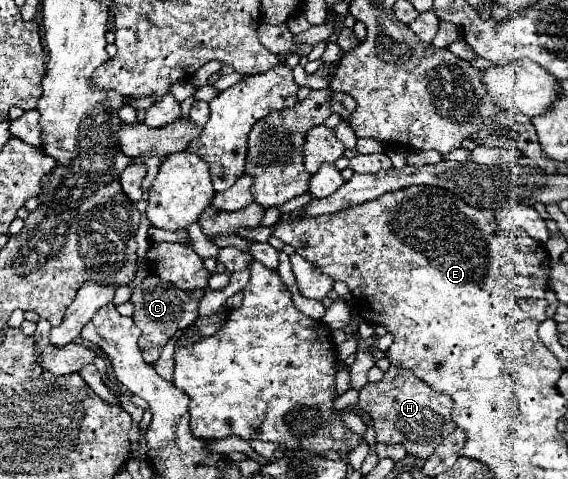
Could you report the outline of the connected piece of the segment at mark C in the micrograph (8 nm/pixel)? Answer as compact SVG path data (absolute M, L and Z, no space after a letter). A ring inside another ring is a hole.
M149 274L143 280L143 284L135 288L135 292L131 296L131 302L135 306L133 320L135 320L137 328L141 330L139 348L143 352L143 360L147 364L153 364L161 356L161 348L167 344L169 338L173 338L173 334L179 328L187 328L193 324L193 318L197 318L197 306L199 306L199 300L203 298L203 294L205 294L203 290L187 294L187 292L171 286L169 282L161 280L157 274Z

